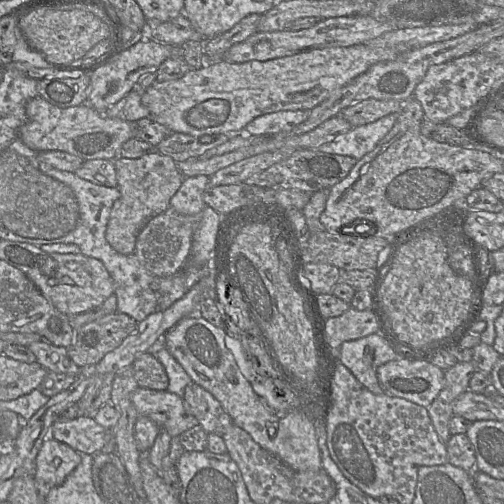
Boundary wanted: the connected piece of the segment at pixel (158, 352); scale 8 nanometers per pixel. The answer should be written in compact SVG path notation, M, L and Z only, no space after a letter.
M164 336L158 338L156 343L150 348L149 353L158 359L165 369L169 381L167 391L183 398L185 387L192 380L184 368L167 350Z

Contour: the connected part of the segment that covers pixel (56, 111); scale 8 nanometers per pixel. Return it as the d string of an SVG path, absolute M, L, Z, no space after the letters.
M36 96L26 104L26 121L19 129L22 142L37 153L61 150L82 158L114 160L124 142L134 137L134 124L111 118L88 103L61 108Z

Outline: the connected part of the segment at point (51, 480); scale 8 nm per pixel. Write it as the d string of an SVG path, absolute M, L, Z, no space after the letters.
M55 439L45 440L35 461L35 483L41 497L63 483L80 464L81 454L67 444Z

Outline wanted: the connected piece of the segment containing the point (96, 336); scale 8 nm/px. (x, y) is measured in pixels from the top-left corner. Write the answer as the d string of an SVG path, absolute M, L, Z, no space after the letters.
M116 312L73 329L73 340L67 348L69 358L82 368L98 363L135 331L137 322L127 314Z

